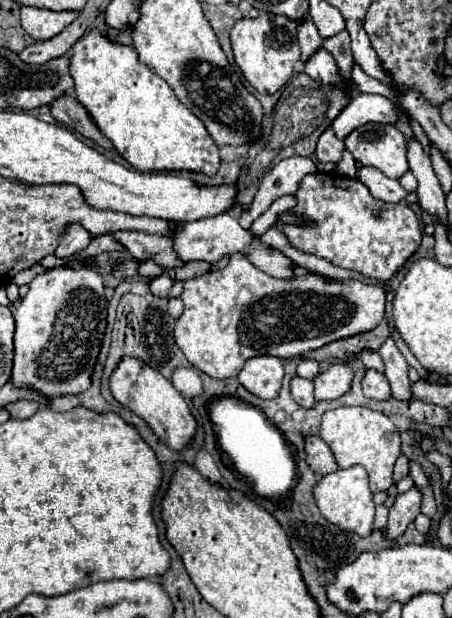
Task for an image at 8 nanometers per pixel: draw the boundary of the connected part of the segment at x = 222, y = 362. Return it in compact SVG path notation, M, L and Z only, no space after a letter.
M233 255L229 265L221 271L209 271L197 279L187 279L183 281L183 293L181 293L181 299L185 303L185 311L183 315L177 319L175 323L175 341L179 345L179 349L183 351L183 355L187 357L189 363L193 363L199 371L203 371L205 375L209 377L215 377L215 379L227 379L227 377L235 377L241 367L245 365L247 359L251 357L259 357L259 355L273 355L273 357L297 357L309 349L319 349L331 341L337 341L337 339L343 339L343 337L351 337L351 335L357 335L357 333L365 333L365 331L371 331L379 325L379 321L383 319L385 315L385 289L383 287L375 287L375 285L365 285L361 281L353 281L353 279L347 279L347 281L325 281L323 277L319 275L311 275L307 269L303 267L297 267L295 269L295 277L285 281L285 279L275 279L267 273L263 273L261 269L257 269L253 263L249 263L249 259L245 259L243 255Z

